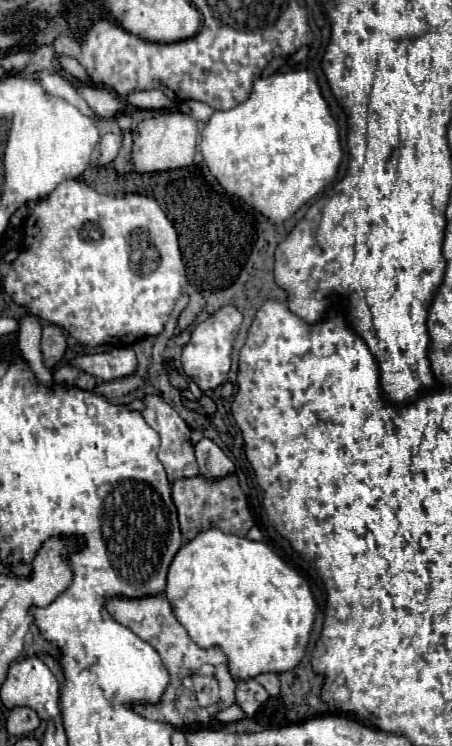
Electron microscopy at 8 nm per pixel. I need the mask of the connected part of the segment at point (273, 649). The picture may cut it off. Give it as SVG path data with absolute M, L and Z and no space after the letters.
M207 529L199 533L195 541L189 541L179 549L169 567L165 597L169 599L177 621L201 649L221 647L229 657L229 669L237 681L255 679L261 673L283 673L297 667L305 655L317 609L308 582L275 555L269 545L223 533L221 529Z

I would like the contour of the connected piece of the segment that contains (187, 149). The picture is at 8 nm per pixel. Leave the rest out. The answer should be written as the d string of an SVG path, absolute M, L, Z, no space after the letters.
M181 111L161 113L157 117L141 121L133 131L133 153L131 153L133 171L151 173L191 165L197 147L197 131L199 131L197 121Z

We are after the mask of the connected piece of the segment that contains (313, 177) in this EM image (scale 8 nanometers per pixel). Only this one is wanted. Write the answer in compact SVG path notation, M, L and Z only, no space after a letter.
M287 71L255 79L251 95L229 111L215 111L201 131L201 137L201 155L211 175L227 193L245 201L269 223L289 219L303 203L325 189L335 179L343 157L339 127L325 99L319 95L319 85L311 71Z

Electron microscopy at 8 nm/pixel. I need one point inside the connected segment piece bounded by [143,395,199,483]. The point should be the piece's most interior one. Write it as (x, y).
(176, 452)

